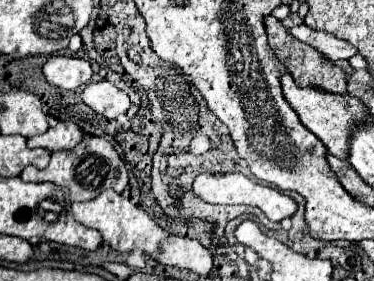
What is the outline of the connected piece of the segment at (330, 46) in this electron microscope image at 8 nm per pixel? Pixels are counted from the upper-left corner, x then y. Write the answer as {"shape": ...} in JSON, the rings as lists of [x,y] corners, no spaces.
{"shape":[[[298,24],[298,26],[290,28],[288,32],[330,60],[350,60],[356,54],[348,42],[342,42],[340,38],[334,38],[332,34],[322,34],[318,30],[312,32],[312,30],[308,30],[306,24]]]}

